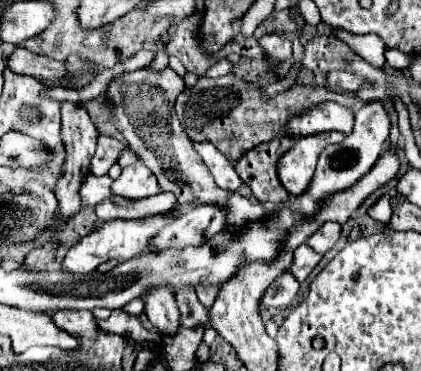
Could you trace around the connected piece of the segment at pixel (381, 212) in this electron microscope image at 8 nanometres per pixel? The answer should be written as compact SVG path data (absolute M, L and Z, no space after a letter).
M395 189L387 191L385 195L381 195L379 201L369 209L369 215L371 215L375 221L387 223L387 221L391 219L391 215L393 215L393 209L391 209L391 197L395 197L395 195L397 195Z

